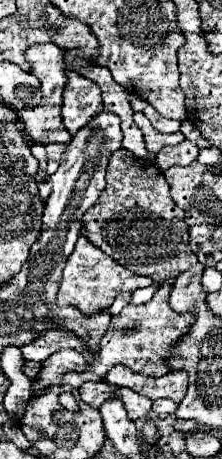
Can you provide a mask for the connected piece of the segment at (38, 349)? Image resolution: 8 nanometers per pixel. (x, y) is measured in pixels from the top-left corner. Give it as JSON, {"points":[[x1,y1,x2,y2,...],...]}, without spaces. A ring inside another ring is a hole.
{"points":[[45,331,45,333,41,333,41,337,35,343,25,345,21,349,21,353,27,361,45,361,59,349,83,351,83,341,77,339,73,333,69,335,67,331]]}

